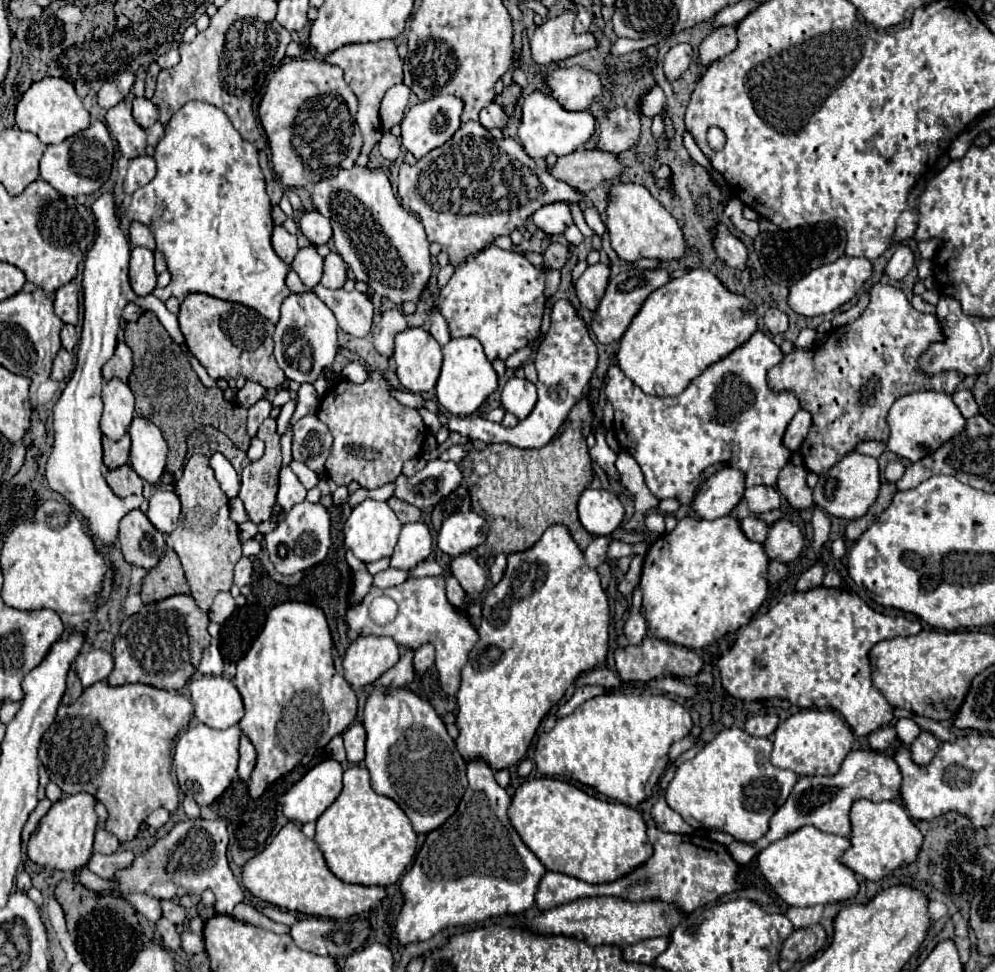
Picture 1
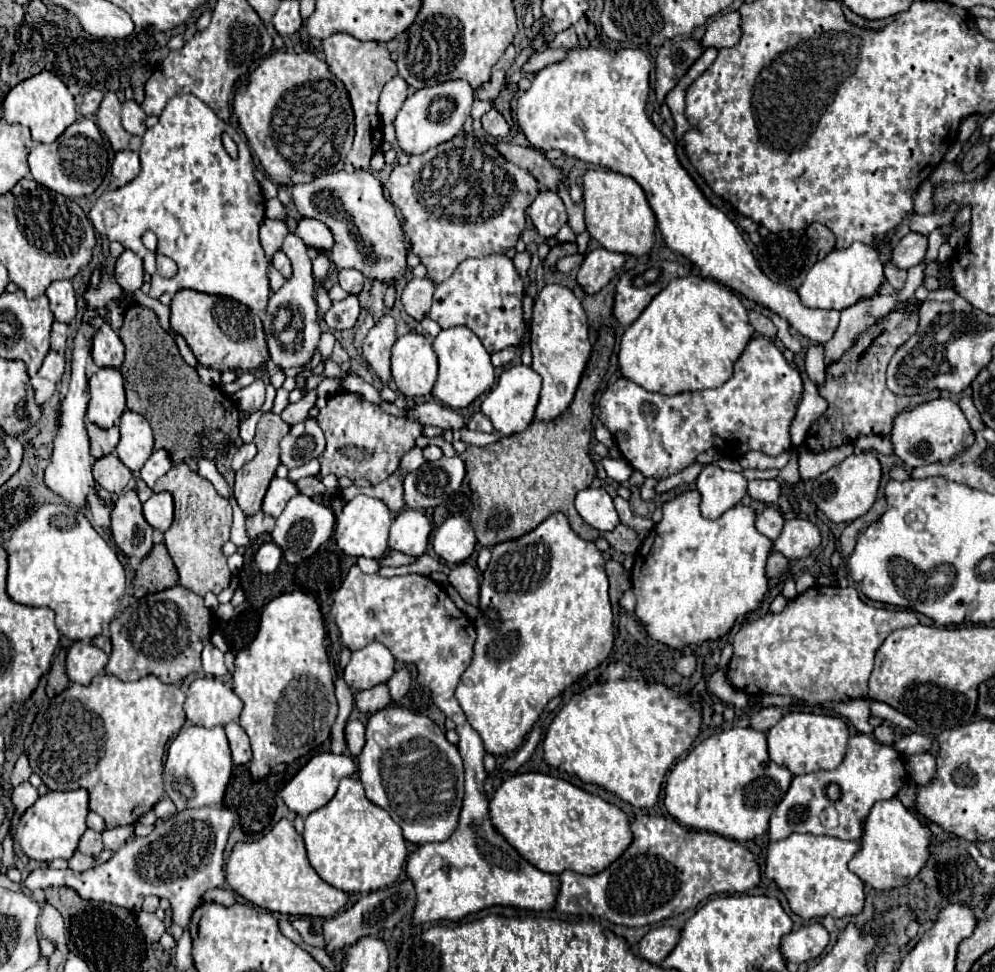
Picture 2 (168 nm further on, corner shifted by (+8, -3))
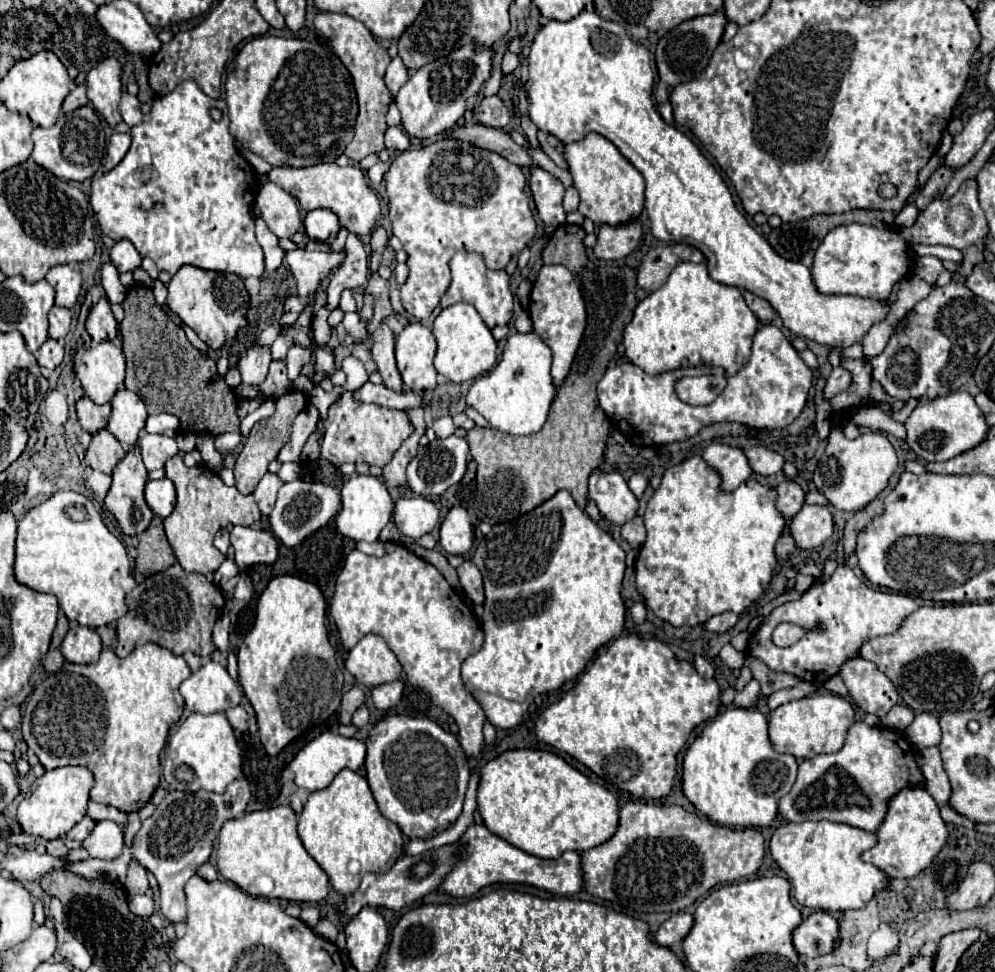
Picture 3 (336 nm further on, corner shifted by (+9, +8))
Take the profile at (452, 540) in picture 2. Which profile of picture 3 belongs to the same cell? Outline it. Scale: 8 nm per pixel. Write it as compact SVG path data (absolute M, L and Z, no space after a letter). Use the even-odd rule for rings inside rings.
M454 506L442 526L440 526L440 544L448 554L464 556L474 546L474 524L470 514L462 506Z

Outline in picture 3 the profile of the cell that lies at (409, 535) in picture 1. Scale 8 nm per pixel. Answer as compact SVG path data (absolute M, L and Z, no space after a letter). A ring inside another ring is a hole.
M420 496L400 498L394 506L394 524L402 536L420 538L438 524L438 508L432 500Z

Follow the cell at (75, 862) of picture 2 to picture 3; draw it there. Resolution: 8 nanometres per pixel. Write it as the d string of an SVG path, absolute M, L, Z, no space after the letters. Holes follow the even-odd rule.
M62 838L60 840L54 840L54 842L46 842L46 850L52 856L66 856L70 852L70 848L66 846L66 842Z

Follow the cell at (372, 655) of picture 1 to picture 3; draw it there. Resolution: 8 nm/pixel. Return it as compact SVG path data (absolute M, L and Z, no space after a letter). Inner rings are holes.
M366 634L348 654L346 670L366 688L400 678L402 666L386 640L378 634Z

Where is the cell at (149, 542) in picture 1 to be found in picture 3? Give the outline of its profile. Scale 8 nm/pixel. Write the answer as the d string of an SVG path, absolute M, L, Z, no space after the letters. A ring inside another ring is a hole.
M136 446L132 452L128 452L126 458L120 460L118 466L114 468L114 472L112 472L112 486L110 486L110 492L108 492L106 500L104 500L104 508L114 514L116 522L120 524L120 528L122 528L122 532L124 532L126 536L138 536L138 534L142 534L142 532L150 526L152 516L154 516L152 510L148 508L146 500L144 500L146 474L148 474L148 472L146 472L146 468L144 468L144 464L142 464L138 446Z

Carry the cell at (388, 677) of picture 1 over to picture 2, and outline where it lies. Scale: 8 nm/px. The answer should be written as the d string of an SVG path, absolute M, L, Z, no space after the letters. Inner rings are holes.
M377 685L367 691L359 691L355 695L355 707L361 713L375 713L379 709L385 709L391 703L389 699L389 689L387 685Z

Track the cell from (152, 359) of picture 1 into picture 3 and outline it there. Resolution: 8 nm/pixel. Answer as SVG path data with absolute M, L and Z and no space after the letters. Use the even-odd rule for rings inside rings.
M132 286L128 290L126 300L122 302L124 320L120 322L122 332L122 350L126 356L126 388L142 398L148 408L148 414L174 414L180 420L180 434L226 434L240 432L240 418L236 414L236 396L234 390L224 382L222 376L216 374L216 364L210 358L202 358L202 354L188 342L184 330L176 326L156 304L152 290L142 286Z

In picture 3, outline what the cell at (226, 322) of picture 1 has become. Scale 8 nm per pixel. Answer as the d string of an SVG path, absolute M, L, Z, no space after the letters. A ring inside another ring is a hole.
M182 266L168 284L168 308L190 326L200 340L204 340L212 350L220 350L230 344L242 328L248 328L250 296L244 282L236 274L208 272L194 266Z

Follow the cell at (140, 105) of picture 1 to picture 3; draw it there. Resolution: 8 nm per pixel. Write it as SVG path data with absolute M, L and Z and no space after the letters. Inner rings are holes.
M128 92L122 94L120 100L120 114L124 118L124 122L128 126L136 126L138 122L142 122L142 112L140 112L140 100Z

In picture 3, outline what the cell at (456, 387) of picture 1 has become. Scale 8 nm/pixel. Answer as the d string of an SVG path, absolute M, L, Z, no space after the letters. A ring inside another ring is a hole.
M460 302L446 310L442 310L432 326L432 334L436 336L438 350L434 358L436 372L442 374L448 382L462 384L466 380L474 380L482 374L488 374L496 364L496 340L492 338L492 332L482 322L480 314L474 306Z

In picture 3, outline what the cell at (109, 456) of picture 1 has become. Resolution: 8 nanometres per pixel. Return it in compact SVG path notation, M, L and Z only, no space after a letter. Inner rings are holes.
M84 396L76 402L76 410L78 410L78 420L80 420L82 428L90 434L96 434L98 430L106 428L106 422L110 420L112 408L110 408L110 404L98 406L88 396Z

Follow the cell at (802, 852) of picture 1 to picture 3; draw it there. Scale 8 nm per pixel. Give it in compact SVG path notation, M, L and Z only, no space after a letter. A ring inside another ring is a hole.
M800 822L782 824L770 840L774 862L788 874L792 896L798 904L820 910L858 910L864 908L876 890L888 886L888 876L872 864L860 860L860 854L876 844L872 832L836 824L836 822Z

